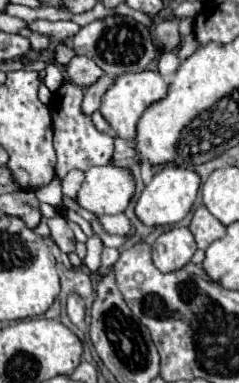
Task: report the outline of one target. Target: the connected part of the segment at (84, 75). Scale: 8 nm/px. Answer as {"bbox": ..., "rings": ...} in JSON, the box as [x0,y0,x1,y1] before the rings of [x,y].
{"bbox":[66,55,104,88],"rings":[[[79,55],[71,59],[66,71],[71,82],[76,84],[76,86],[82,86],[82,88],[94,84],[94,82],[104,74],[104,72],[94,64],[92,58]]]}

